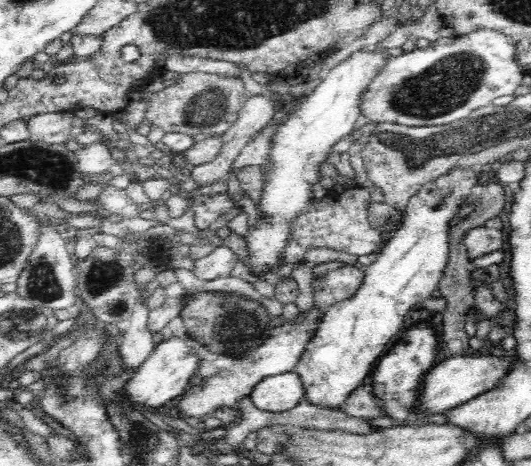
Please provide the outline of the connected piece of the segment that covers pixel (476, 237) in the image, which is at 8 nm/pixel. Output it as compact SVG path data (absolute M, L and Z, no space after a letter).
M479 226L465 234L465 246L470 261L503 248L502 229L496 226Z

